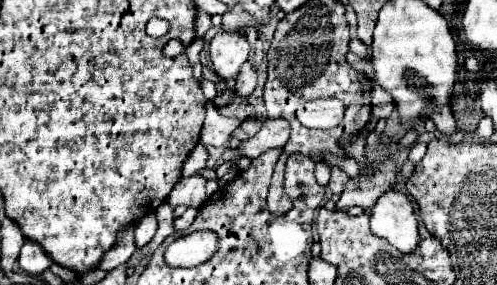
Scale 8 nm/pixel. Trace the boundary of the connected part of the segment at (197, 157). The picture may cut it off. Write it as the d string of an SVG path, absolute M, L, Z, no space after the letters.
M202 143L196 145L196 149L190 153L190 157L186 159L186 165L182 167L182 177L190 177L190 175L196 175L200 169L206 167L206 161L208 161L208 151Z

